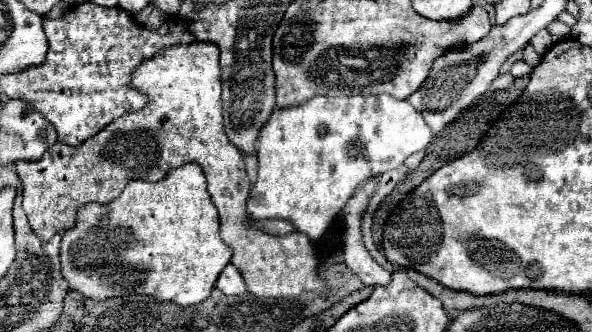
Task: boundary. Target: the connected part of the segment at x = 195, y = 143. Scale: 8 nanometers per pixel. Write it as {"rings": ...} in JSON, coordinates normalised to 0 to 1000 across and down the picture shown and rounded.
{"rings":[[[341,123],[270,154],[223,220],[223,262],[253,298],[240,334],[193,358],[135,443],[91,431],[71,479],[30,485],[27,527],[37,545],[37,630],[54,696],[71,726],[81,726],[98,696],[125,684],[125,648],[142,611],[182,611],[223,539],[264,551],[304,497],[334,491],[351,533],[355,593],[372,642],[375,720],[395,750],[392,798],[409,822],[419,877],[432,895],[490,901],[510,877],[544,870],[547,846],[537,834],[537,780],[514,702],[466,714],[416,678],[416,605],[426,557],[405,455],[378,401],[368,172],[368,142]]]}

